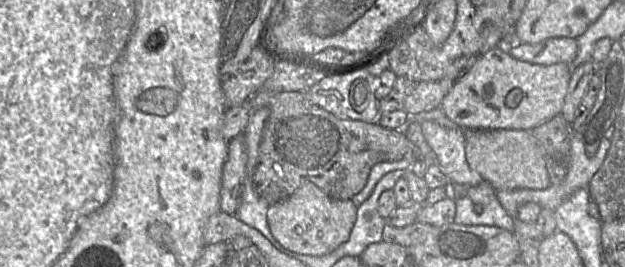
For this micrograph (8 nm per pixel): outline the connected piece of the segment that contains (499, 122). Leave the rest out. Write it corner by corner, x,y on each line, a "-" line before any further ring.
497,46
479,57
461,75
444,97
440,107
451,120
463,129
532,130
561,113
571,76
570,64
532,64
515,59
504,46

